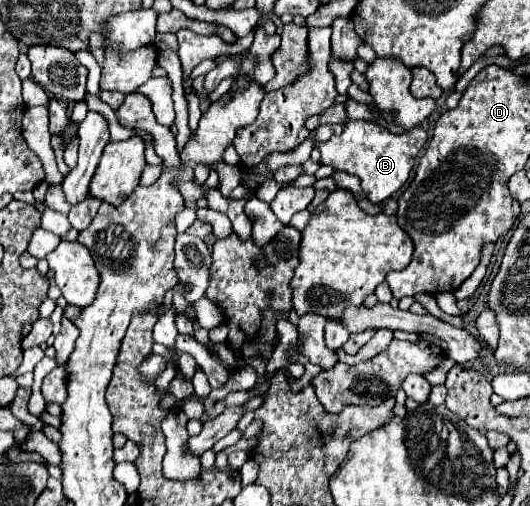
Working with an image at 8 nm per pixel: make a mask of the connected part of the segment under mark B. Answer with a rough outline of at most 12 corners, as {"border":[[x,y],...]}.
{"border":[[348,121],[322,163],[362,181],[382,203],[408,181],[422,127],[392,133]]}

